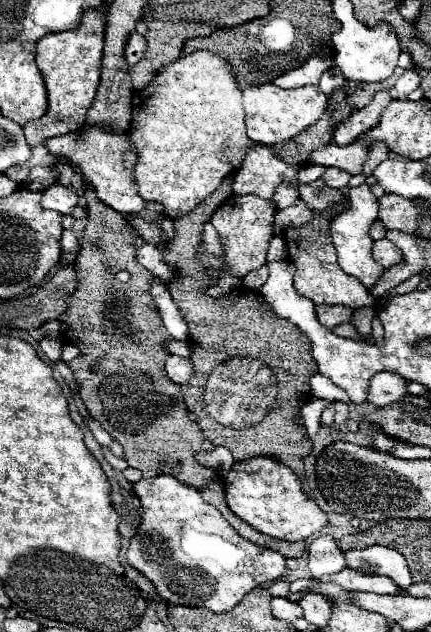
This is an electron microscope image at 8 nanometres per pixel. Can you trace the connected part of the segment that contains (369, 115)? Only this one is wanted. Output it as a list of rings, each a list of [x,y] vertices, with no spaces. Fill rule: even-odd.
[[[377,92],[371,104],[367,104],[361,110],[355,110],[351,118],[347,118],[343,124],[335,128],[335,142],[341,146],[349,144],[365,132],[369,132],[369,128],[375,128],[375,124],[381,120],[381,112],[391,104],[391,100],[393,96],[389,92]]]

